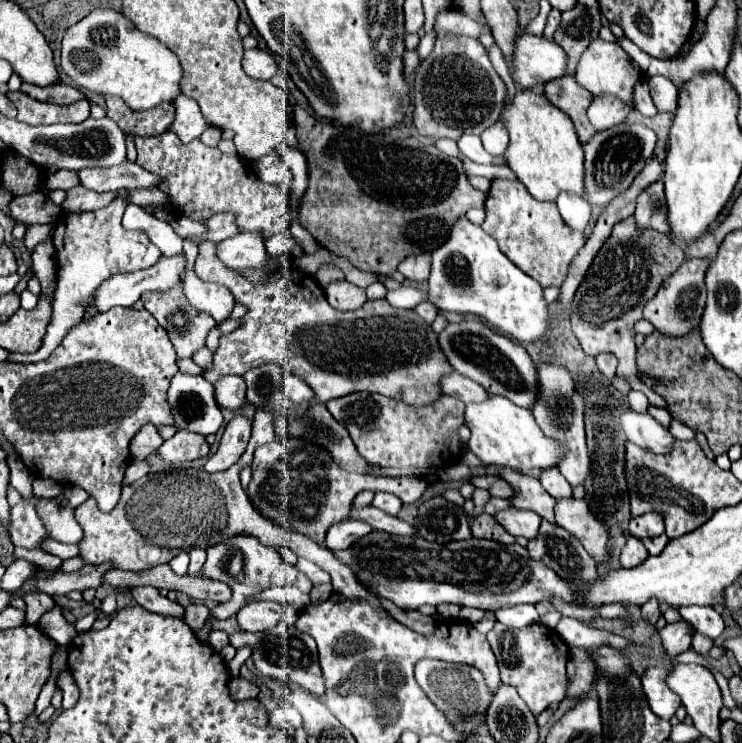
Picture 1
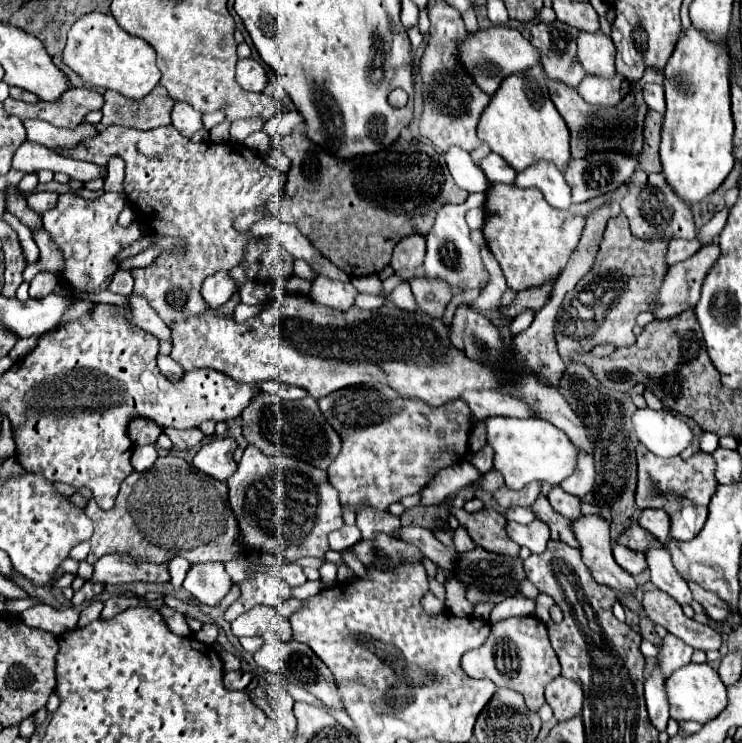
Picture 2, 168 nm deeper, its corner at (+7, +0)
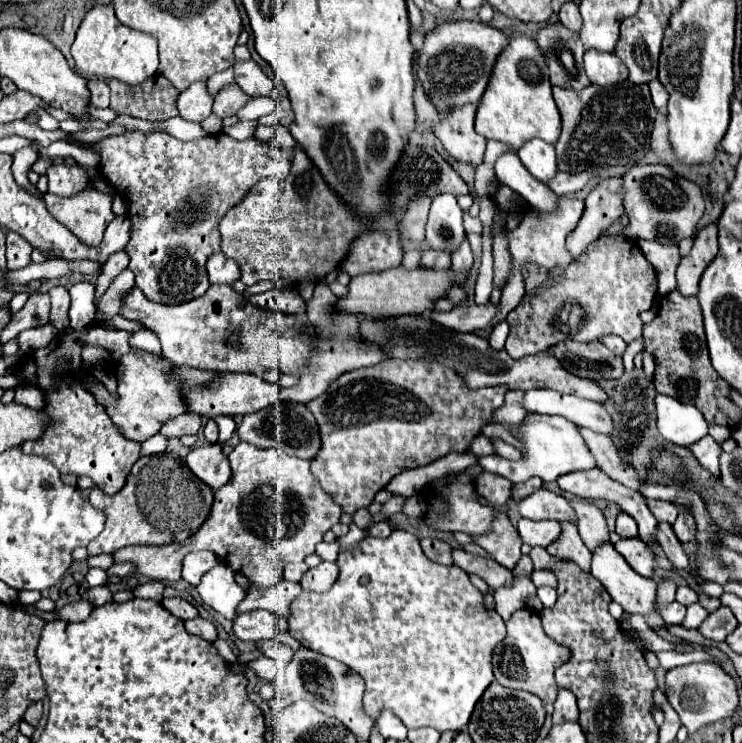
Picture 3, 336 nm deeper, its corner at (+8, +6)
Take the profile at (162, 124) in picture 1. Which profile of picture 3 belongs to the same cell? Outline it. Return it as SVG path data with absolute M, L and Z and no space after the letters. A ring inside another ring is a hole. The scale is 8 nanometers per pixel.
M161 73L151 75L143 85L127 85L111 81L111 107L119 115L129 115L145 121L165 121L177 117L179 91Z

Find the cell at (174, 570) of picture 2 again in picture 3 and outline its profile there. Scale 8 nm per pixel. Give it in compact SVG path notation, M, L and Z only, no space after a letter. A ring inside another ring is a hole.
M211 551L189 553L185 557L185 561L183 561L183 579L189 581L191 585L197 585L201 581L203 573L207 573L209 569L213 569L217 563L219 563L219 559Z

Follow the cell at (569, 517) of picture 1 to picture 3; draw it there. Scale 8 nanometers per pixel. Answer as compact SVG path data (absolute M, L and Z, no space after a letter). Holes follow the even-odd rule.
M601 545L595 553L593 553L593 565L591 565L591 575L595 579L599 579L603 583L603 587L609 591L611 599L617 601L625 613L639 613L643 617L651 615L657 611L655 605L655 593L657 593L657 583L653 579L645 579L641 575L637 575L627 561L613 549L613 545Z

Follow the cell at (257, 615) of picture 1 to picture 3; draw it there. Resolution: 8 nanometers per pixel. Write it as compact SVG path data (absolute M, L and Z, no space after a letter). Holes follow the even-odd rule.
M267 611L241 613L233 623L233 631L241 641L251 641L251 643L261 639L275 639L277 617Z

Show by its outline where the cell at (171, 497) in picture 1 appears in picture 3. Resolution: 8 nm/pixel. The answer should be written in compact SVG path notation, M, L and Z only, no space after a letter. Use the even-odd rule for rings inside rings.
M161 453L137 459L119 493L105 495L101 489L93 487L89 501L107 515L105 529L87 545L89 555L101 555L115 553L127 545L165 545L167 541L187 539L207 519L213 503L213 489L207 489L207 485L185 467L179 455Z

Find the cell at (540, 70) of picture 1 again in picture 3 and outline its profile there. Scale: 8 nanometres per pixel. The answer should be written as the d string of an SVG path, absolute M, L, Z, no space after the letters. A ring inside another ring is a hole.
M445 21L437 25L425 35L425 45L419 51L417 77L425 95L441 113L457 109L457 105L477 105L487 87L491 69L507 41L505 33L481 21Z

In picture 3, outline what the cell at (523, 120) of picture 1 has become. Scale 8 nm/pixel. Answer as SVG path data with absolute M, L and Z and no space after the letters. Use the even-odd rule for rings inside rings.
M523 33L509 37L509 43L499 53L489 85L477 107L477 133L485 139L497 139L519 149L525 141L541 137L547 143L555 143L561 133L561 117L551 97L549 69L539 53L539 45Z

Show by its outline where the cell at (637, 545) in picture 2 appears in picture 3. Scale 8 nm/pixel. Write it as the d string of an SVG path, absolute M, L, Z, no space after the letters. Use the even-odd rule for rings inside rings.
M619 513L617 517L617 533L621 537L637 537L637 525L635 525L635 519L627 513Z

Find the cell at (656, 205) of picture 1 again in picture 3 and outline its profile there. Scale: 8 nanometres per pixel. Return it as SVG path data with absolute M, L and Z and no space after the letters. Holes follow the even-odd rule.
M637 165L629 173L623 175L625 179L625 213L629 215L627 231L637 239L649 241L671 241L679 243L685 237L695 235L697 221L703 217L705 203L697 183L677 175L667 165Z

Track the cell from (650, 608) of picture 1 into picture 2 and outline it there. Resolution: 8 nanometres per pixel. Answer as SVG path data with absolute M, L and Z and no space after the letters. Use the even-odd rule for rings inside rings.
M660 589L646 591L642 599L642 607L656 625L662 625L664 629L680 637L690 647L702 649L702 651L720 649L722 635L714 631L710 625L702 625L694 619L688 619L682 613L682 607L664 591Z

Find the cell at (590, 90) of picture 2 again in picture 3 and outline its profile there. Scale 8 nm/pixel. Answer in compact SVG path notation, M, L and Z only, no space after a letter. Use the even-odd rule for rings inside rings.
M597 49L585 51L585 71L595 85L617 85L628 78L628 69L615 53L599 53Z

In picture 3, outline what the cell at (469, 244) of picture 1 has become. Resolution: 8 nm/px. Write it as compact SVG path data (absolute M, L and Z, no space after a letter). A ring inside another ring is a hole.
M443 193L433 197L429 221L427 221L427 241L431 249L453 253L465 239L461 207L457 205L455 195Z

